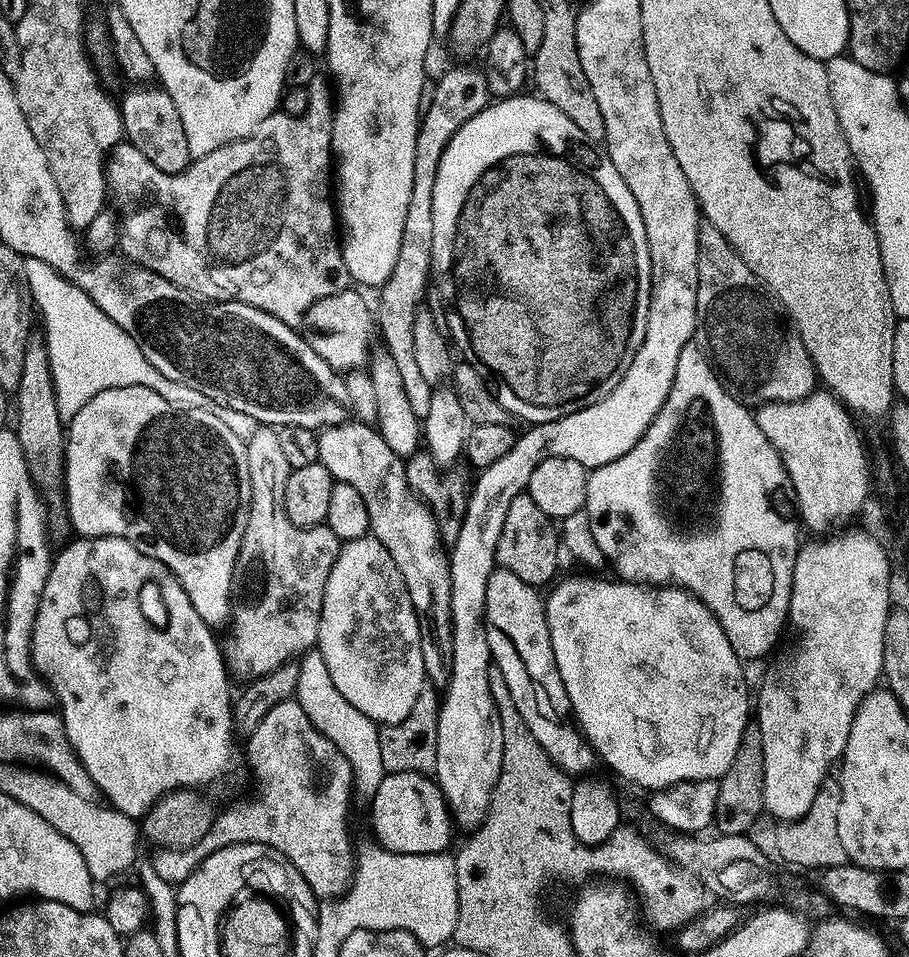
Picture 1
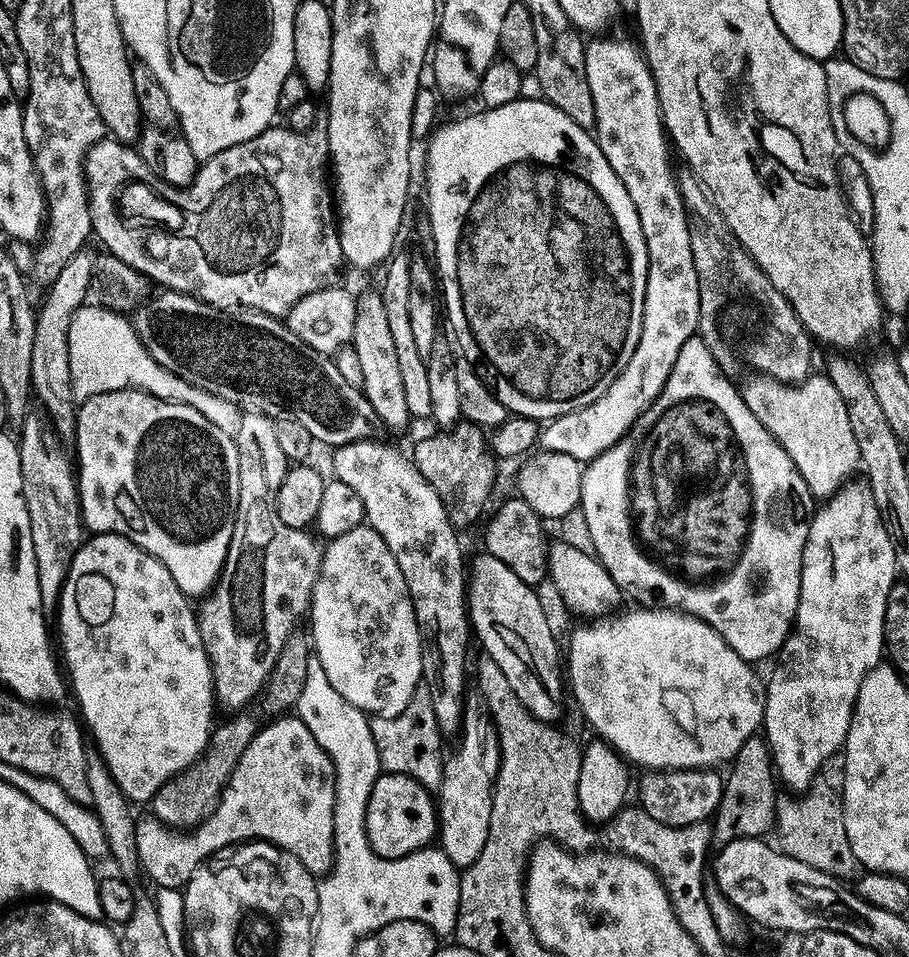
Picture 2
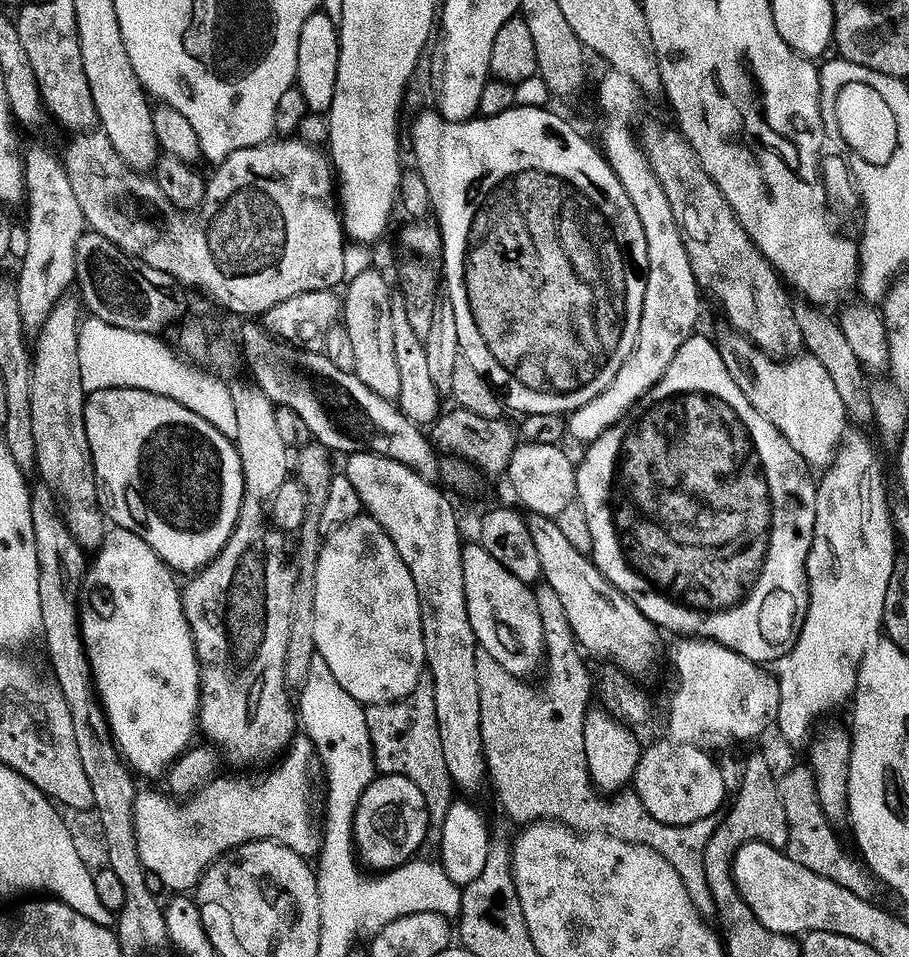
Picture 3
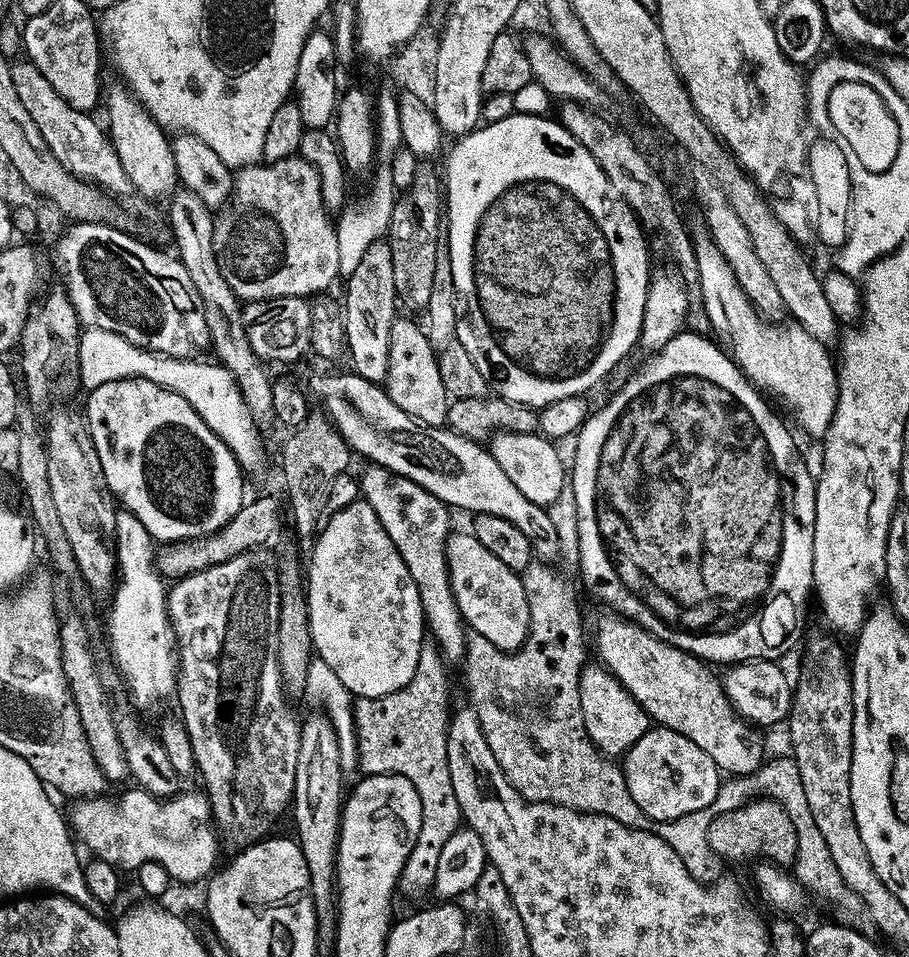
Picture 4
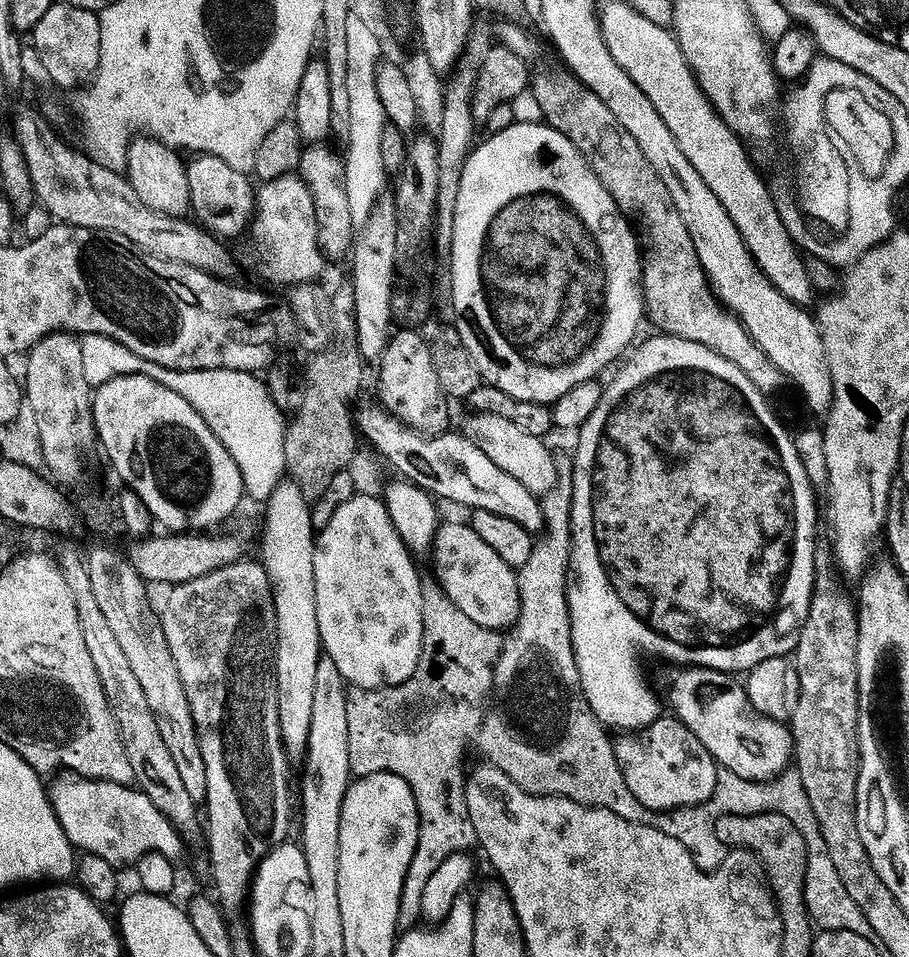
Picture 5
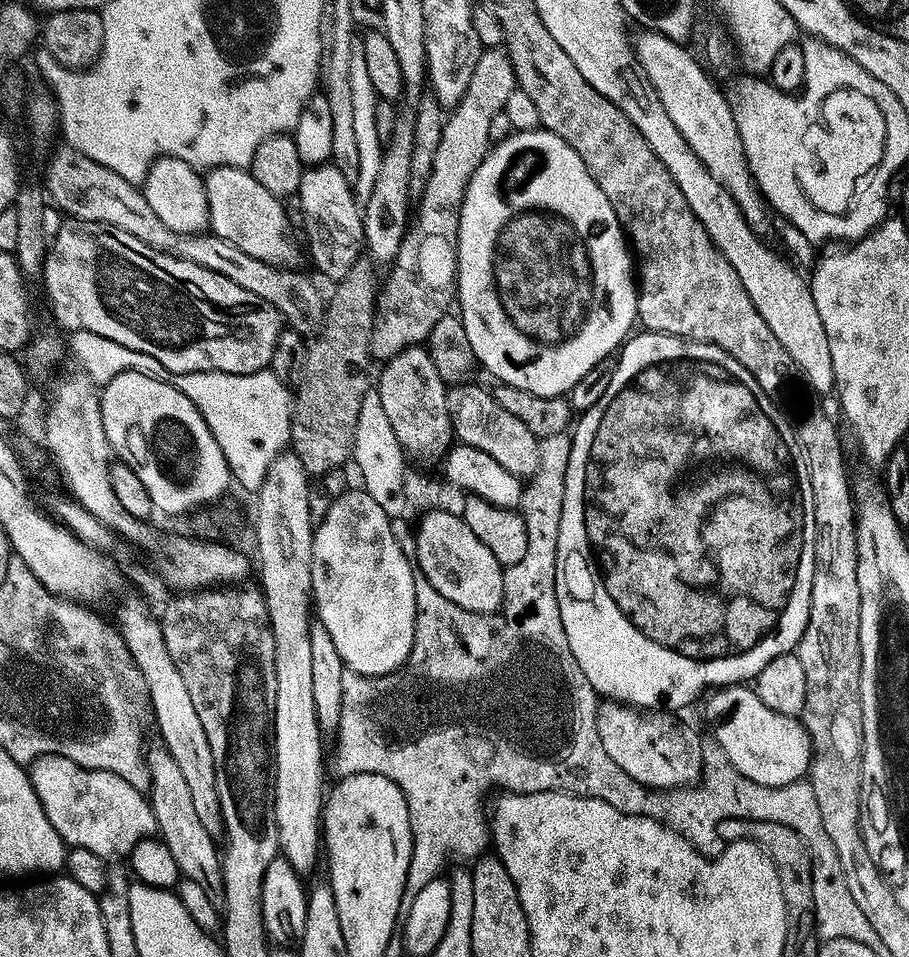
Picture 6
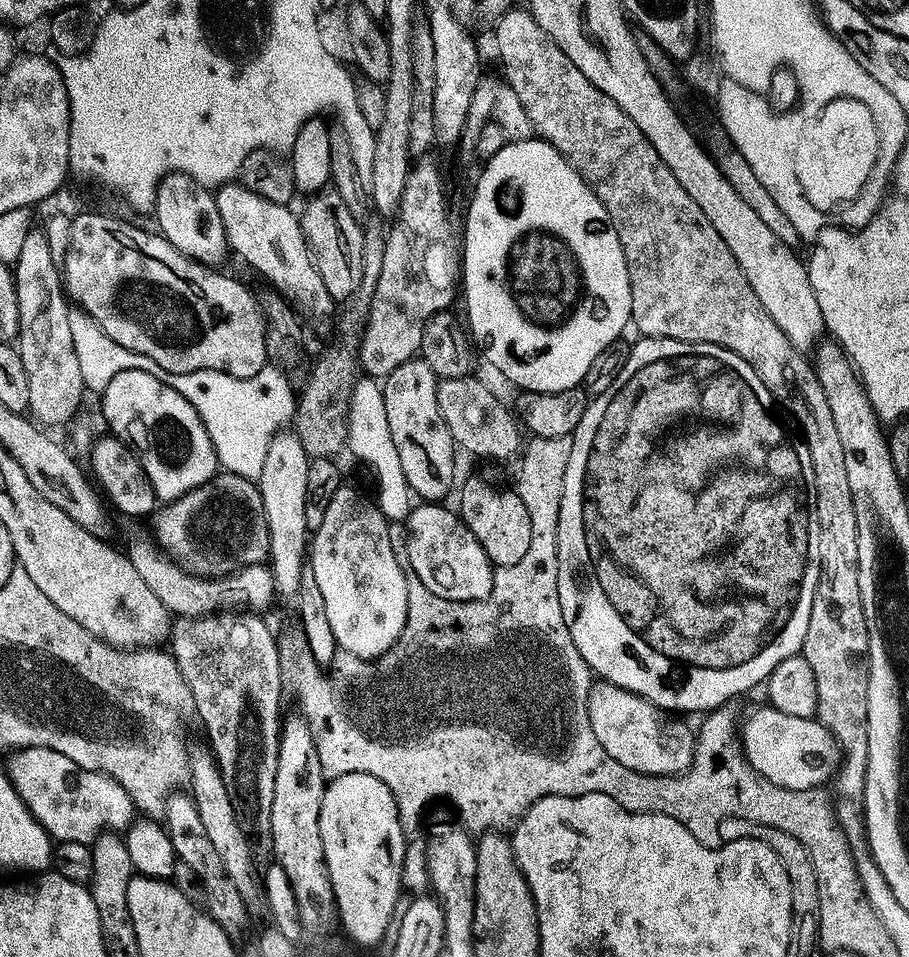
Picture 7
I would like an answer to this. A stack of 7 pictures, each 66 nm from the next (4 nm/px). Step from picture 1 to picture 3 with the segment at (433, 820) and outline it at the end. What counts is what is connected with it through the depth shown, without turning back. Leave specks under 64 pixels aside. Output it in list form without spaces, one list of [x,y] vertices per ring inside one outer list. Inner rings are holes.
[[[380,774],[370,782],[370,786],[366,786],[362,798],[358,798],[352,836],[356,839],[359,859],[369,869],[387,870],[411,861],[408,859],[419,850],[428,828],[428,807],[422,790],[418,790],[418,786],[405,776]]]

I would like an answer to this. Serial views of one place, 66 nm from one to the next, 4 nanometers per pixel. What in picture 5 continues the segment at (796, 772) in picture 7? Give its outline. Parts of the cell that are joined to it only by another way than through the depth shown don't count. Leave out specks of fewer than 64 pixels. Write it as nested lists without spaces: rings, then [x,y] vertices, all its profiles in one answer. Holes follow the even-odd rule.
[[[684,666],[679,669],[680,672],[672,680],[672,685],[668,688],[668,700],[666,696],[666,704],[668,704],[671,711],[674,713],[677,720],[681,720],[685,726],[692,731],[694,738],[698,738],[698,742],[702,742],[702,746],[706,746],[706,750],[716,759],[717,765],[725,772],[733,772],[738,774],[738,778],[746,778],[747,780],[771,780],[774,776],[779,776],[785,771],[784,768],[789,767],[790,761],[794,756],[794,749],[792,747],[792,734],[787,723],[770,718],[766,714],[762,714],[758,710],[754,710],[754,706],[748,701],[748,695],[744,689],[743,683],[733,673],[730,672],[719,672],[713,668],[698,668],[695,666]]]

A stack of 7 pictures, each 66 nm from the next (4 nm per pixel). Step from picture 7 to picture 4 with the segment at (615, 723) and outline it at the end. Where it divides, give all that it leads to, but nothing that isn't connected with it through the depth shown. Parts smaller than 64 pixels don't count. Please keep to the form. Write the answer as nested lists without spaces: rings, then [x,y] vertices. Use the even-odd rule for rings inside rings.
[[[663,726],[649,727],[647,732],[630,746],[630,750],[622,757],[622,771],[624,781],[634,797],[634,802],[638,802],[638,810],[648,816],[649,821],[659,822],[661,820],[677,820],[686,814],[694,814],[698,810],[706,810],[714,798],[718,798],[718,790],[722,783],[722,773],[719,766],[702,750],[702,746],[694,746],[690,738],[686,738],[681,732],[675,732]]]

